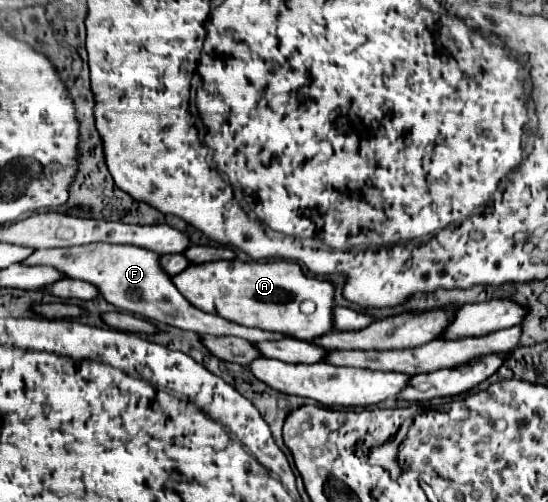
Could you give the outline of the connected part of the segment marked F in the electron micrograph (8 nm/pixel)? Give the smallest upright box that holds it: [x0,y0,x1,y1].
[25,243,283,343]

